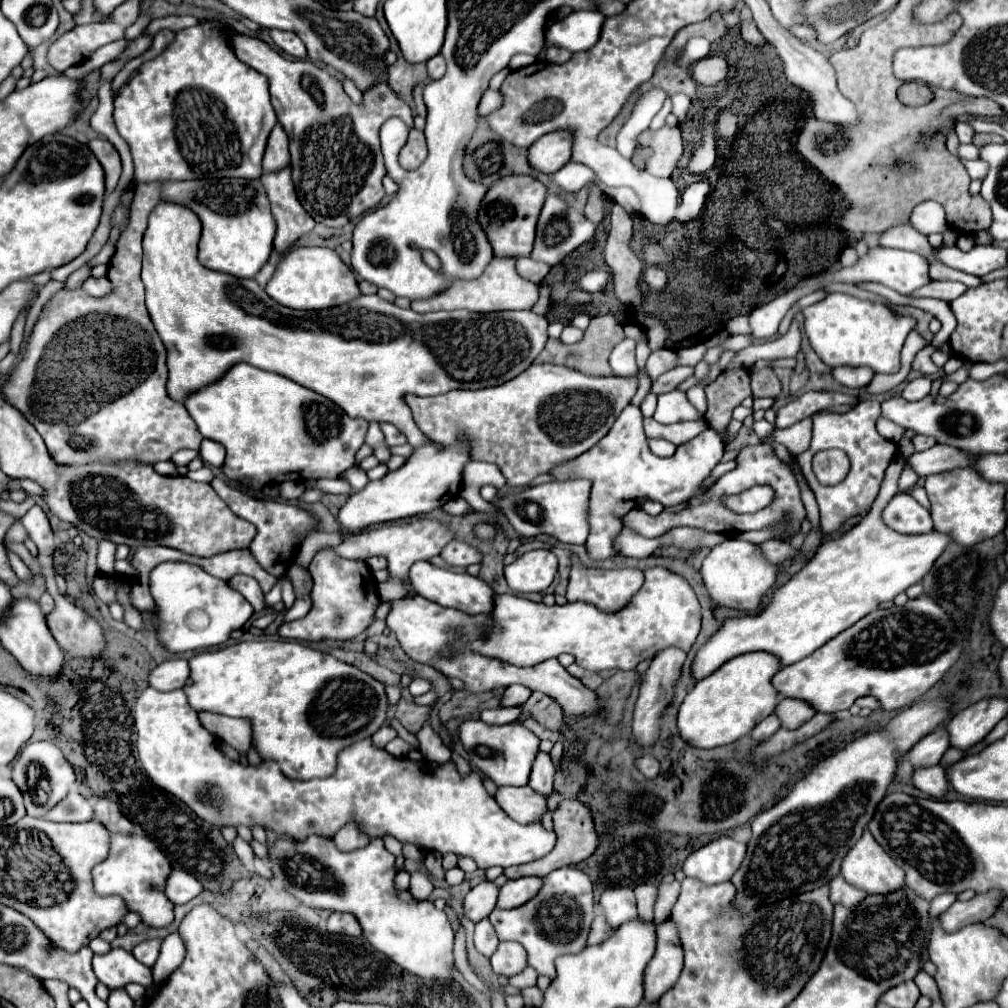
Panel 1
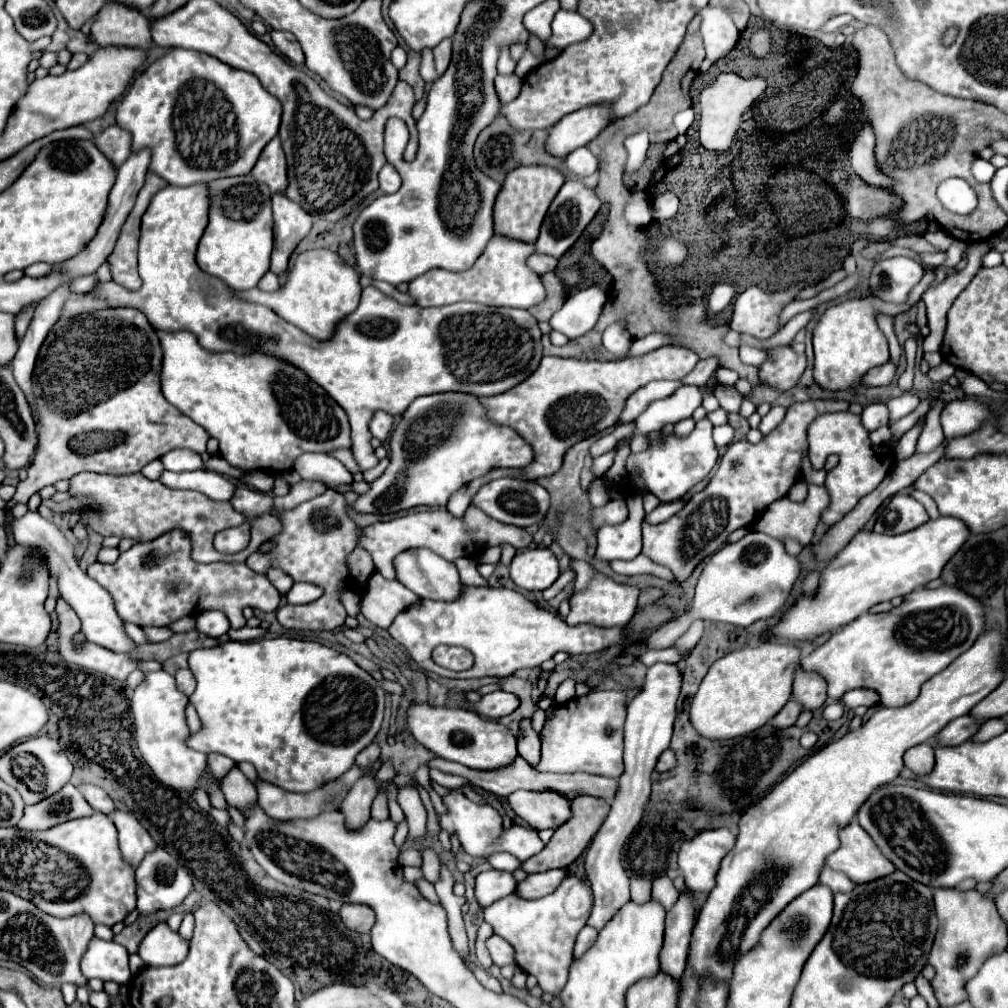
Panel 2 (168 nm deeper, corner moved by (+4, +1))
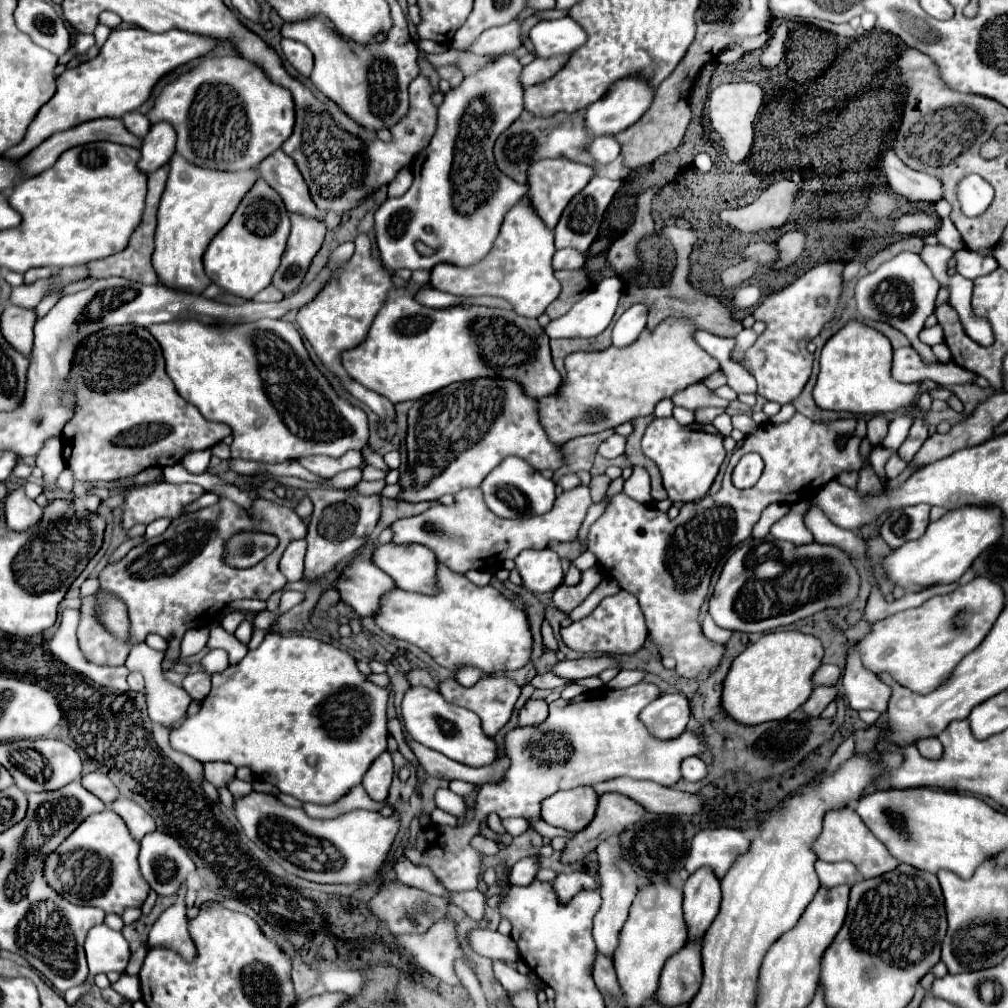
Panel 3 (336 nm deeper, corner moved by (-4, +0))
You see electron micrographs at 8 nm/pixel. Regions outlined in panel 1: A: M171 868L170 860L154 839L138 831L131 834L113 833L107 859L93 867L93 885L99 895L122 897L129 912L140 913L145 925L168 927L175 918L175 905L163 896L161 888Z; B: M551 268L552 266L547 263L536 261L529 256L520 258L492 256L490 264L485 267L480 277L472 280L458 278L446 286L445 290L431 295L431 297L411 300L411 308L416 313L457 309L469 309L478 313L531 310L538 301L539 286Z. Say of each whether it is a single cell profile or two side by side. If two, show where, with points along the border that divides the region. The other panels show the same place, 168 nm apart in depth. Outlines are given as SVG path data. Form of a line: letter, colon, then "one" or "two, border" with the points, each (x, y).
A: one
B: two, border (517, 258), (515, 269), (523, 277), (539, 285)

